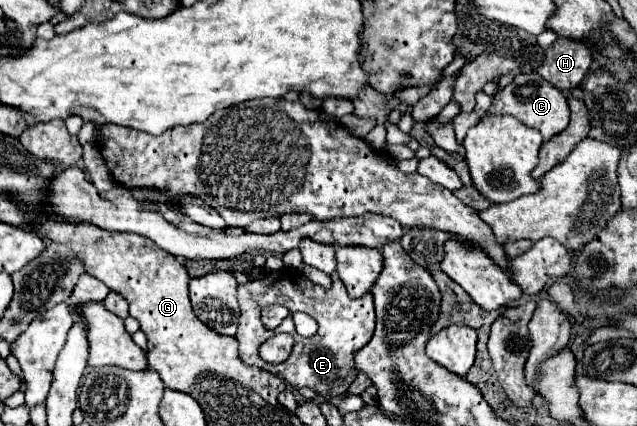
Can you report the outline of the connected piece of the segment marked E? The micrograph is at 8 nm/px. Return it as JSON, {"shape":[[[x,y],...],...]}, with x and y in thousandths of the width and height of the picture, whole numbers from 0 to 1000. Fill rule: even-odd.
{"shape":[[[443,629],[443,634],[421,643],[418,653],[392,657],[392,662],[374,671],[377,761],[374,761],[374,784],[370,784],[380,850],[399,854],[399,859],[443,887],[446,897],[452,897],[462,911],[484,906],[487,915],[499,920],[512,939],[540,930],[546,920],[549,901],[562,883],[562,869],[556,859],[556,831],[568,812],[575,812],[587,784],[587,709],[584,709],[584,695],[575,690],[575,700],[556,704],[543,690],[543,676],[537,671],[537,657],[531,653],[527,638],[518,643],[518,653],[521,653],[521,676],[505,676],[505,671],[487,662],[471,634]],[[421,714],[443,714],[443,718],[452,718],[452,728],[455,728],[452,746],[430,779],[414,775],[414,765],[408,756],[408,728]],[[462,732],[487,737],[502,765],[499,784],[490,793],[468,789],[462,756],[458,756]],[[436,779],[458,784],[465,803],[462,803],[462,822],[458,822],[455,840],[449,850],[430,859],[430,854],[418,854],[405,836],[405,817],[411,803],[418,803],[424,789],[430,789]]]}

